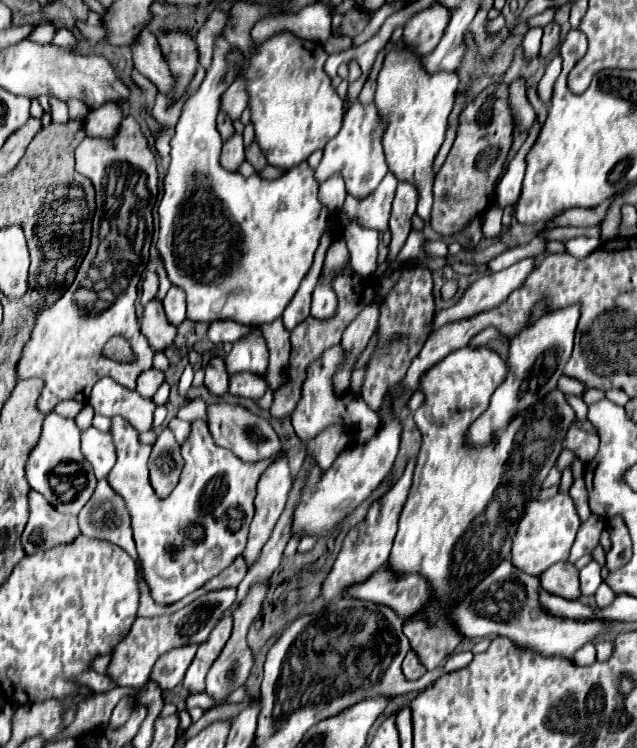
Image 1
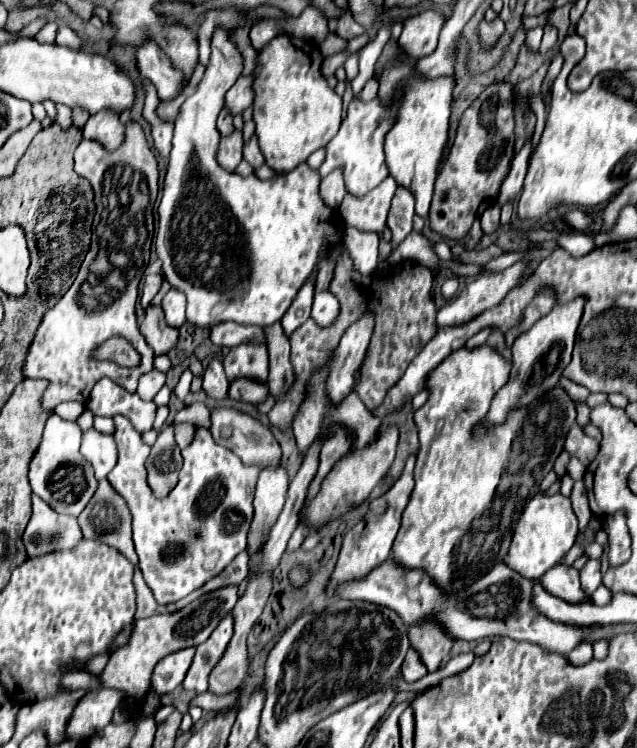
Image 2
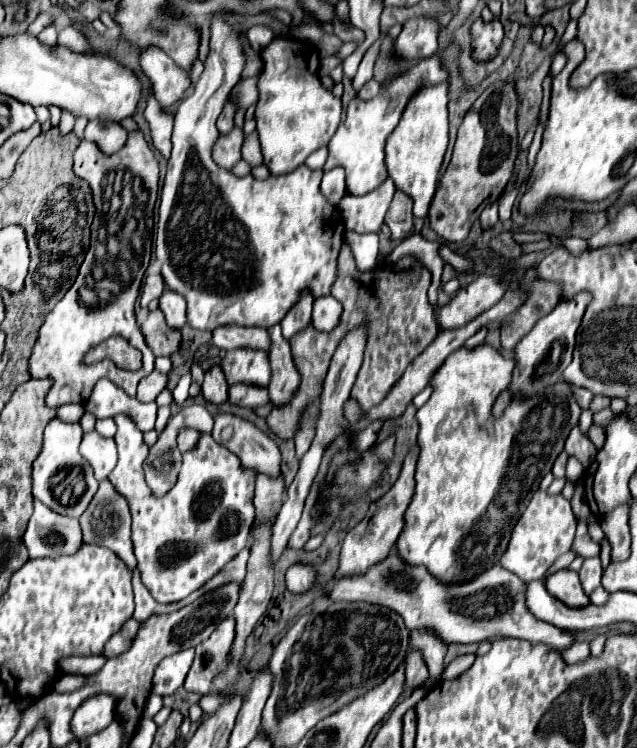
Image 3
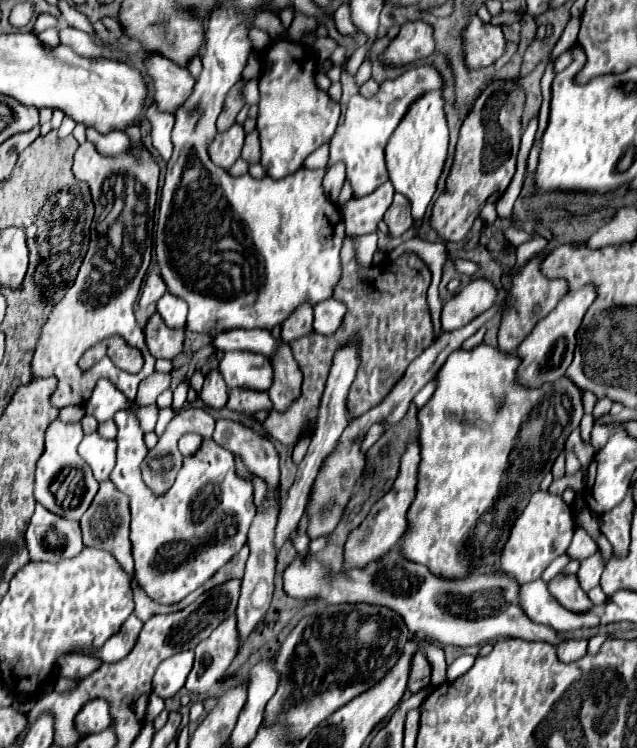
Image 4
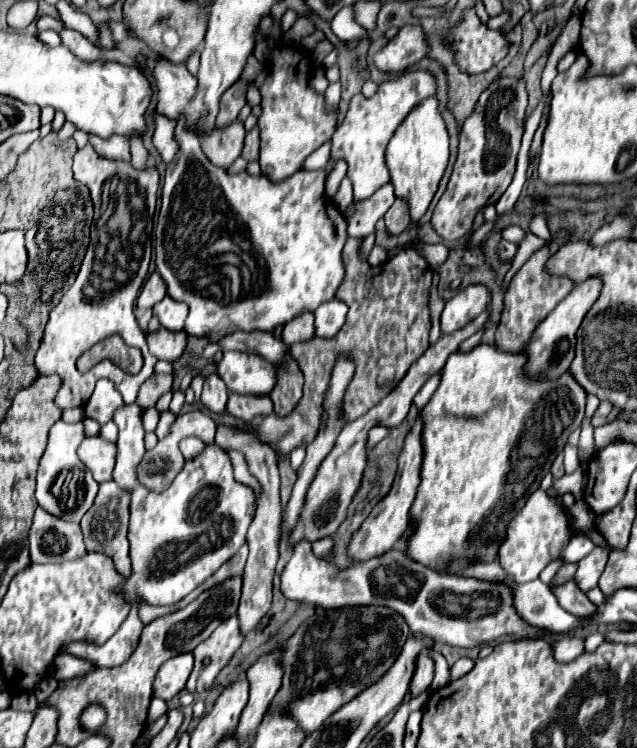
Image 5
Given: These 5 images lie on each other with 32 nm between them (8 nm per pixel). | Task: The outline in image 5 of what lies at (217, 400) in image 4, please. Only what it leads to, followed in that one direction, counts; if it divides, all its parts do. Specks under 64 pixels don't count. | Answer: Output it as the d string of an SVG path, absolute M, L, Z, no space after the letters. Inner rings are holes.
M210 374L206 376L204 390L202 390L202 404L212 412L222 412L228 402L228 388L220 376Z

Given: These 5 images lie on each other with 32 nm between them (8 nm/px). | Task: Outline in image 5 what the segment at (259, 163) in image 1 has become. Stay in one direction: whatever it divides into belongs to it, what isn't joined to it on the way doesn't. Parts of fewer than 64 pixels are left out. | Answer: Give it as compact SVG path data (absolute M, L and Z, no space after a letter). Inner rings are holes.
M252 128L246 134L246 142L244 142L244 150L242 150L242 158L248 162L256 162L260 156L260 140L258 140L258 128Z

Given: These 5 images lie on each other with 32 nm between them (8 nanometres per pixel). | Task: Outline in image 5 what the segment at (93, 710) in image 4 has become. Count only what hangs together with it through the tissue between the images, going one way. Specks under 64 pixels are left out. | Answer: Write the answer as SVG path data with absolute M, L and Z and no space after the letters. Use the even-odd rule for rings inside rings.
M92 704L88 706L82 714L80 714L80 724L88 730L98 730L102 724L106 722L106 710L100 706L100 704Z

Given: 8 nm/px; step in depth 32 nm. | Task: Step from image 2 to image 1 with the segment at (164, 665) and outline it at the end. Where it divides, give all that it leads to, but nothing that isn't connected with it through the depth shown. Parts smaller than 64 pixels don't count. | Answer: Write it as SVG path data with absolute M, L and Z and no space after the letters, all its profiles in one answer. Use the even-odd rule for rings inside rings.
M188 644L188 646L180 646L180 648L172 648L170 652L162 654L154 668L152 668L152 680L158 682L158 686L162 690L174 688L176 684L182 682L186 668L190 666L194 654L196 654L196 644Z

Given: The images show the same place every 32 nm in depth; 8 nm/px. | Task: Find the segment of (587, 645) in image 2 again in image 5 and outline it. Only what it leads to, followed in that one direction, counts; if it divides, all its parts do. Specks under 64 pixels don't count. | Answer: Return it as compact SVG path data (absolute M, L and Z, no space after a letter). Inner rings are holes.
M564 636L552 644L554 656L560 662L572 662L576 656L584 654L584 638L578 636Z

